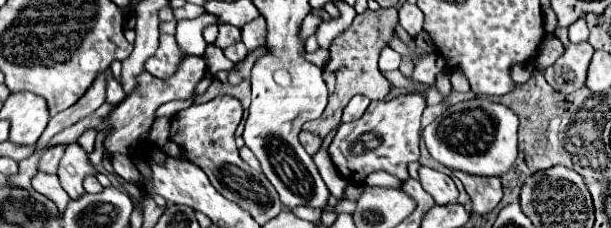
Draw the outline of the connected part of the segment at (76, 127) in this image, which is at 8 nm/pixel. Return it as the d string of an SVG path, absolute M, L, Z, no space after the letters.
M186 56L186 58L182 60L178 72L176 72L172 78L168 78L168 80L160 80L160 78L156 78L156 76L152 76L152 74L140 74L140 76L136 78L138 84L136 84L134 92L130 92L128 98L124 98L124 100L120 102L120 106L116 106L106 118L88 116L88 118L78 120L78 122L72 124L70 128L66 128L66 130L58 132L56 136L52 136L50 142L48 142L48 148L58 146L58 144L62 144L62 146L74 144L74 142L78 142L78 138L80 138L86 130L96 130L96 132L108 130L108 136L104 138L104 150L110 152L110 154L116 154L116 152L120 152L120 154L130 154L130 152L136 148L138 136L140 136L142 132L148 132L148 130L150 130L150 126L152 126L152 122L154 122L154 112L158 110L158 106L162 106L162 104L166 104L166 102L170 102L170 100L186 100L186 98L190 98L190 96L194 94L196 84L202 80L204 72L206 72L204 58L200 58L200 56Z

